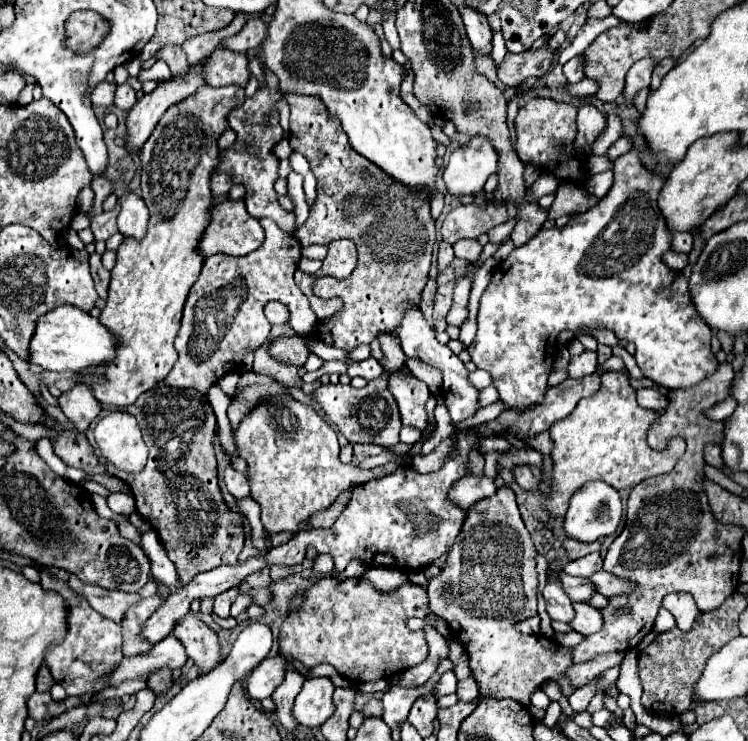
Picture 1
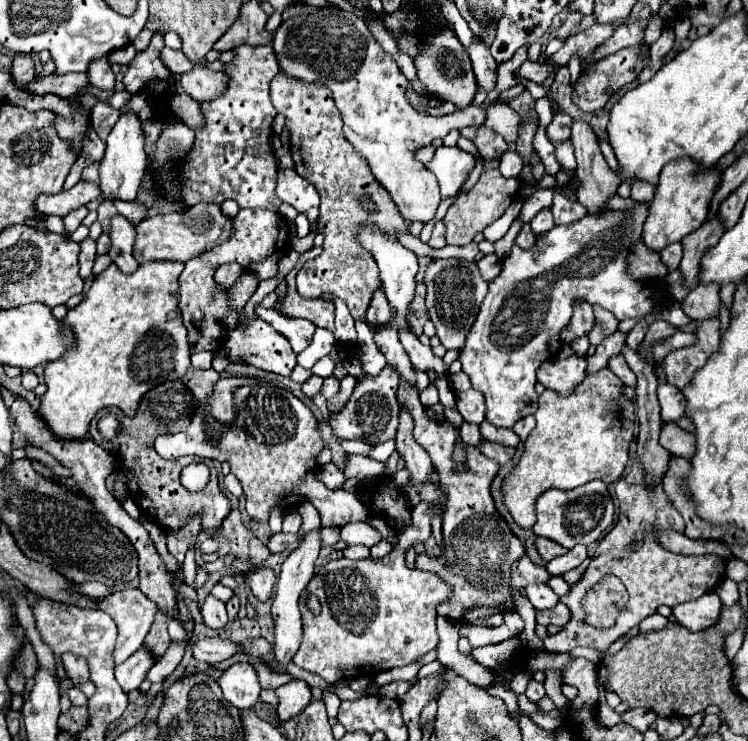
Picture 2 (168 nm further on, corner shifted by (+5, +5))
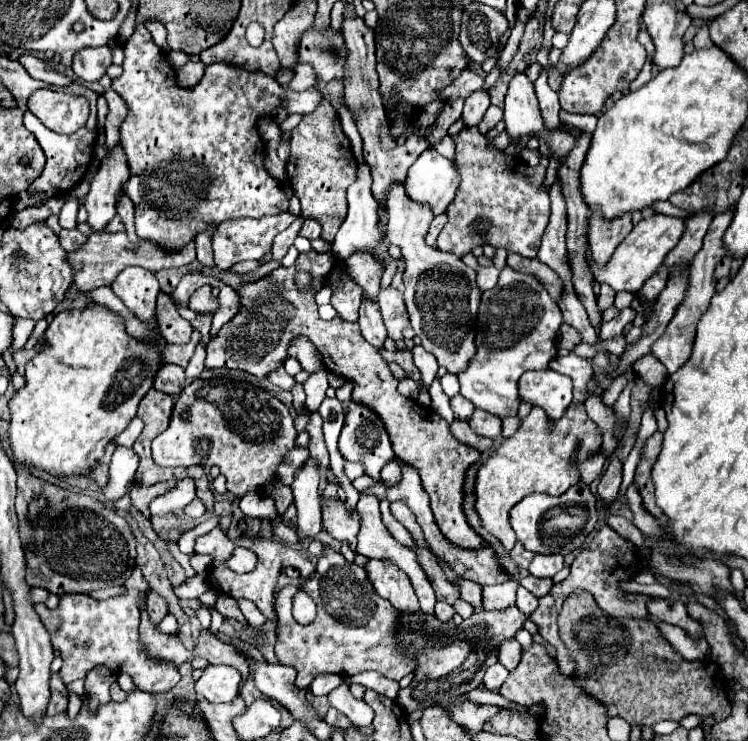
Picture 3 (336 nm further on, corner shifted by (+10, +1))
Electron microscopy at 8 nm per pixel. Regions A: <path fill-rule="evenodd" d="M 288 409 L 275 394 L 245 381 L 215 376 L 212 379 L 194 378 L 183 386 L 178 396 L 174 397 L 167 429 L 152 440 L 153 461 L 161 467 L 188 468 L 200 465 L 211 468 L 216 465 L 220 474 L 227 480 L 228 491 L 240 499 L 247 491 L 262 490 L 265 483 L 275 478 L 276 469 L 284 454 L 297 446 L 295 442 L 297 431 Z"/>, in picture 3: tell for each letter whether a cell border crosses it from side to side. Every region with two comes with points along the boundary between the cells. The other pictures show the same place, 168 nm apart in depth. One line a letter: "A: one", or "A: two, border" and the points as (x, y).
A: one

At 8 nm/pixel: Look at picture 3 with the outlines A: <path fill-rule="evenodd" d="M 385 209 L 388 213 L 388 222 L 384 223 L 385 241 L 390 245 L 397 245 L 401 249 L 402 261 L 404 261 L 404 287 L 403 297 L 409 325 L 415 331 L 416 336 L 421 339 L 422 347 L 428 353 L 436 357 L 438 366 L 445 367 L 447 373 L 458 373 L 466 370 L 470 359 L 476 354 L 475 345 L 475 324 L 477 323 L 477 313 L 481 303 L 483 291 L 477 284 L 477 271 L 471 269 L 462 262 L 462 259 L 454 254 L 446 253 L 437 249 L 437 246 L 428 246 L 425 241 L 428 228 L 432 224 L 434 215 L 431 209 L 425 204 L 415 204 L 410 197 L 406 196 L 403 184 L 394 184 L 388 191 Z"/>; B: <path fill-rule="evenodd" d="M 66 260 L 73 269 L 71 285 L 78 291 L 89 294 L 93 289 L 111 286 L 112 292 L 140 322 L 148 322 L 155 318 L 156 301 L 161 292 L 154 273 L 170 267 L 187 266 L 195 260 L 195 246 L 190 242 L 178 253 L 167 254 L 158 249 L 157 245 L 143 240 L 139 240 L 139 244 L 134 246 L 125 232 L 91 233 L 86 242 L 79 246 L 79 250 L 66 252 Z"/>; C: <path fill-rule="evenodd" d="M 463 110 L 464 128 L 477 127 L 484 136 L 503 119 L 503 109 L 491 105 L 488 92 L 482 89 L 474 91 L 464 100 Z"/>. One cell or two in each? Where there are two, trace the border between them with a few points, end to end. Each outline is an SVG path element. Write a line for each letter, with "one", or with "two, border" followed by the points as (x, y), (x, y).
A: one
B: two, border (153, 273), (141, 266), (126, 266), (113, 279), (111, 286)
C: two, border (490, 103), (483, 115), (477, 126)

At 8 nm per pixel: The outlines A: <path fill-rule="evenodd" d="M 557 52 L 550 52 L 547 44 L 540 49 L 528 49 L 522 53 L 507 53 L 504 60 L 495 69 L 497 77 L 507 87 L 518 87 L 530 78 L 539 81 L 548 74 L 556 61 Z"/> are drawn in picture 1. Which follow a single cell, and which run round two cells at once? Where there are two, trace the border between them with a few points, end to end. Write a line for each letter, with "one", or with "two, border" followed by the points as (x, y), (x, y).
A: one

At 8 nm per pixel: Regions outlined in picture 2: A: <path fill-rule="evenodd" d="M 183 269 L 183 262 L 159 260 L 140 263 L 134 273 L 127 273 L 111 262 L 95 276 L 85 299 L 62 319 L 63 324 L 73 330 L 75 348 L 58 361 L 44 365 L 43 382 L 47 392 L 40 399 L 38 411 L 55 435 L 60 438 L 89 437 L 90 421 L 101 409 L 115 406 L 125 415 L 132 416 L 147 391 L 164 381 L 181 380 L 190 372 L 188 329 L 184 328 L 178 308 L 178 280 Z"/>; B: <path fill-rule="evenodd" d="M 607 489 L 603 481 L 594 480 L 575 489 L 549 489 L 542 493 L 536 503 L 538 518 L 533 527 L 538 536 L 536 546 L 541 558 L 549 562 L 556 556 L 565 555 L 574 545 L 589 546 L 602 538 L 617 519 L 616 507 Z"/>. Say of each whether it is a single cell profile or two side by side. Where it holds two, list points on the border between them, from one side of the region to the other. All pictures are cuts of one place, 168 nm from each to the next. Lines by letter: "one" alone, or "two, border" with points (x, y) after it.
A: one
B: two, border (538, 536), (550, 538), (567, 550)

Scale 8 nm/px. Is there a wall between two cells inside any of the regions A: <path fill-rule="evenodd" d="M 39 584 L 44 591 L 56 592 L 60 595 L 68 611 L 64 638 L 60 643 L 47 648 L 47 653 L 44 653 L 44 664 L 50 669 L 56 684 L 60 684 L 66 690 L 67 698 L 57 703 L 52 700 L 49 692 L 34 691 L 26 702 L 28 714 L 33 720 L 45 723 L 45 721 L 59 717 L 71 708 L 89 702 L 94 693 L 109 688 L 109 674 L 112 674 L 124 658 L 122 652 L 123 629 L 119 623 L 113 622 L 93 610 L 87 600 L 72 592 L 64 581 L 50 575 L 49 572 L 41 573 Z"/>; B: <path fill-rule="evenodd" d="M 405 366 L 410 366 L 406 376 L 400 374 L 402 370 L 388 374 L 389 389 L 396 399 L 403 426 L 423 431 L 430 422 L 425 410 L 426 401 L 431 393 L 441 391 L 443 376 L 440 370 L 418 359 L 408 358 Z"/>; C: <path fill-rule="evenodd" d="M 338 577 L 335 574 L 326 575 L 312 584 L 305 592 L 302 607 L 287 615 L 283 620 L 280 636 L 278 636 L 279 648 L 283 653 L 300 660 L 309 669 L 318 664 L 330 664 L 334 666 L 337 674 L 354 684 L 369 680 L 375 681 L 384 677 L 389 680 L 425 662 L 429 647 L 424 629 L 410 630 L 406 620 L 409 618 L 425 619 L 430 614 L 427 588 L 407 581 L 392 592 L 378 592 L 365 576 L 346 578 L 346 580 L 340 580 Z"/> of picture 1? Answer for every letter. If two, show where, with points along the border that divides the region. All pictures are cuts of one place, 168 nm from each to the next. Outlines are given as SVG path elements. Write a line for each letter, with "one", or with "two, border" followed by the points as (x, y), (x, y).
A: two, border (94, 692), (90, 691), (80, 696), (67, 696)
B: two, border (407, 371), (420, 379), (427, 386), (430, 393)
C: one

